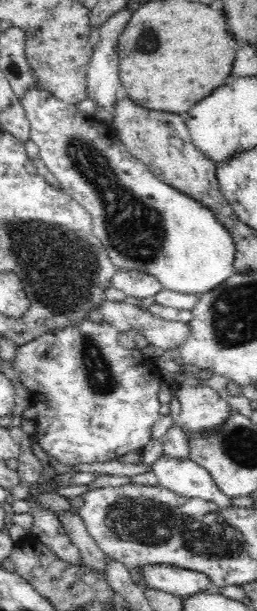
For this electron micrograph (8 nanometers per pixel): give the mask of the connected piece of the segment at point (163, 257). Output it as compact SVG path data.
M31 87L19 102L30 123L30 140L39 147L40 159L61 182L61 188L92 217L93 234L105 245L118 269L150 274L163 289L199 297L235 273L236 250L229 231L207 206L161 182L146 164L131 155L112 125L97 121L79 106L62 102L40 88Z

